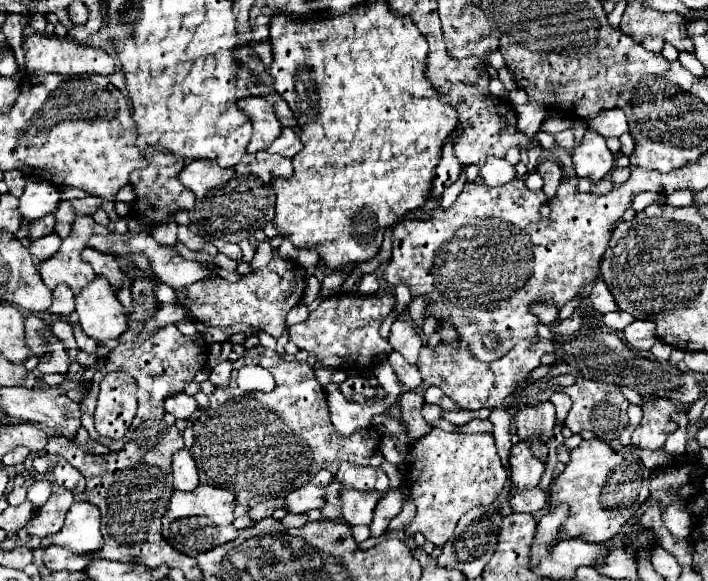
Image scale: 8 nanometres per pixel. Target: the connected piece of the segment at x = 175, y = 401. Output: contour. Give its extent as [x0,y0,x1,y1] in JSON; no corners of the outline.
[166,393,198,419]

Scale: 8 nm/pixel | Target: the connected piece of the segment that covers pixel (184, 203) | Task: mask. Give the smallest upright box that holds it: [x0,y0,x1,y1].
[130,147,194,223]

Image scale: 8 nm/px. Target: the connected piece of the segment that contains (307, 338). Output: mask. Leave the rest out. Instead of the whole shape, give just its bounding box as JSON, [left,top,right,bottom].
[290,291,394,371]

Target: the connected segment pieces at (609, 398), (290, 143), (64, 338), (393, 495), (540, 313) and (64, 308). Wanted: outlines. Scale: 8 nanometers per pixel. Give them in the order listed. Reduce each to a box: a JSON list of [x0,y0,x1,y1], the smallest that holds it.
[[552,377,628,441],[266,127,302,159],[52,321,78,351],[370,491,402,537],[532,303,558,327],[50,285,74,317]]

